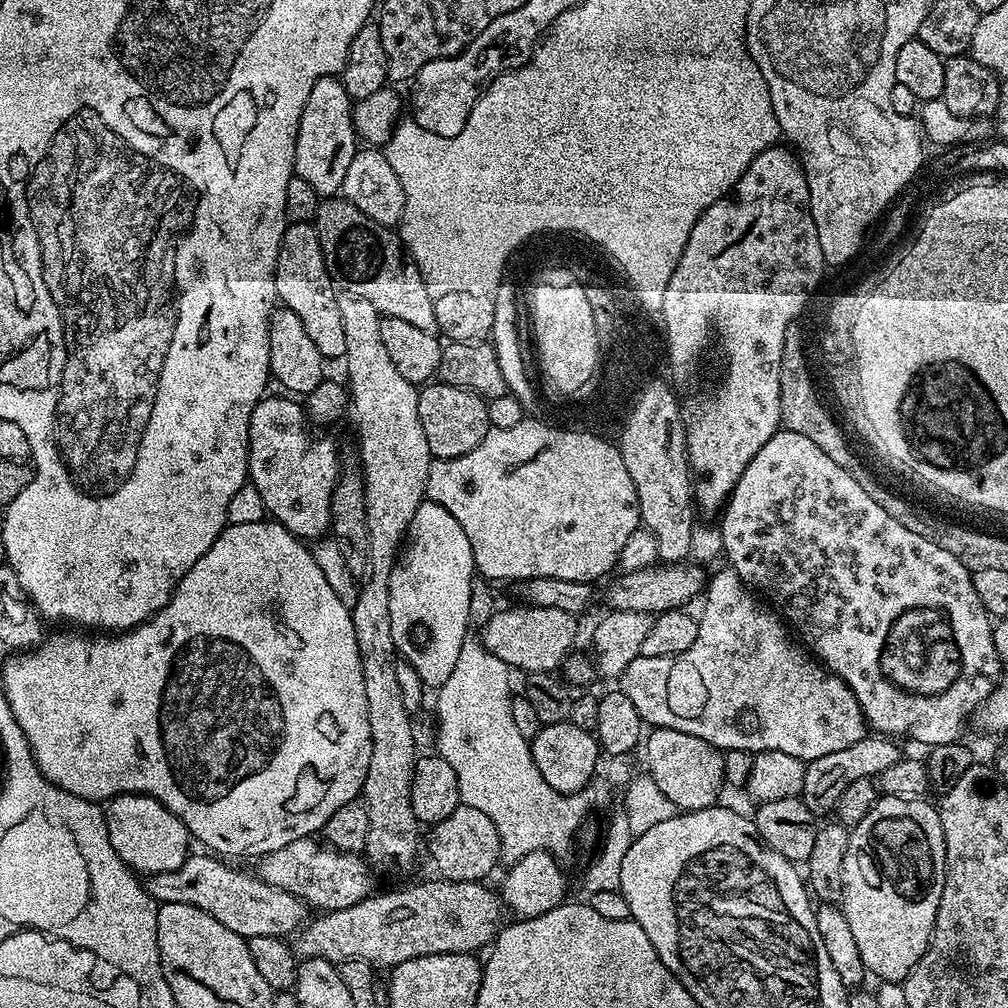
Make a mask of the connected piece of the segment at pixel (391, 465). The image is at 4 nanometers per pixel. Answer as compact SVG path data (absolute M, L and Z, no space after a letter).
M347 294L340 296L338 310L342 310L342 330L346 330L348 352L342 360L348 363L346 387L350 393L350 412L356 415L356 428L360 431L358 463L364 474L364 501L370 530L368 575L359 585L360 593L351 609L354 638L362 658L362 682L366 682L366 718L370 718L372 735L370 766L366 766L362 789L362 802L370 818L366 856L369 861L381 860L384 864L408 864L416 856L422 828L412 805L418 751L416 736L412 733L413 717L406 710L402 689L398 687L398 653L390 634L388 579L396 565L398 549L407 537L414 510L426 499L434 457L418 419L417 385L406 382L394 367L382 343L380 312L374 310L366 298Z

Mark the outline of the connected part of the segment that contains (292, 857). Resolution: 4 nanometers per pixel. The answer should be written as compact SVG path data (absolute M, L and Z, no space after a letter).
M316 838L290 842L290 846L282 846L282 850L274 850L259 857L258 864L261 880L278 890L294 894L313 909L320 908L316 910L342 910L346 906L354 906L370 894L367 868L369 865L365 857L355 852L337 851Z

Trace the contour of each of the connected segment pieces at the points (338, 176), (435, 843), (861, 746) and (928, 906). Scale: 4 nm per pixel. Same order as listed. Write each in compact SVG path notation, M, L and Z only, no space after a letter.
M336 76L314 82L314 90L310 90L310 98L306 98L294 146L295 175L300 176L302 182L314 186L321 198L335 197L343 189L346 169L356 157L358 137L352 121L353 107L354 101L346 94L343 79Z
M459 804L454 814L450 814L450 818L442 818L442 822L431 825L430 832L432 832L432 837L428 840L428 852L432 855L437 870L440 871L437 873L445 880L483 881L488 878L484 876L490 875L495 870L496 863L501 863L500 839L494 822L490 822L490 818L482 814L482 810L474 810L474 806Z
M868 734L863 740L854 742L854 746L846 746L846 750L834 750L834 754L822 754L822 758L807 761L806 782L802 799L813 814L831 813L842 798L842 790L850 786L850 782L858 782L858 778L871 776L878 778L882 770L890 770L894 762L902 759L902 752L895 739L884 734Z
M881 795L870 814L851 829L848 837L842 907L865 969L871 975L873 972L880 982L902 982L907 978L932 940L938 902L944 889L946 846L937 805L928 802L924 798Z

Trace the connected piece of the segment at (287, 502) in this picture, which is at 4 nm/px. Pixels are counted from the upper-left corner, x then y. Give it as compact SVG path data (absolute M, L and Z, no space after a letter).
M265 395L258 401L250 414L250 430L248 431L248 480L262 494L265 513L277 524L281 524L287 532L300 537L305 542L315 542L329 531L332 523L330 502L332 492L336 489L337 479L342 471L342 463L336 457L336 444L326 437L315 440L308 433L310 420L305 409L295 404L295 399L287 395Z

